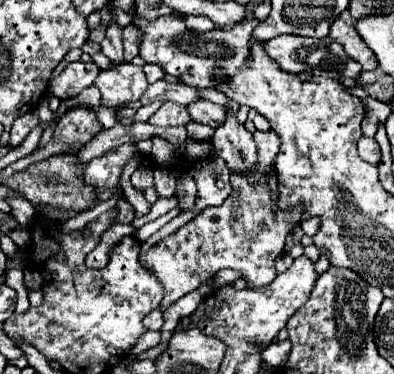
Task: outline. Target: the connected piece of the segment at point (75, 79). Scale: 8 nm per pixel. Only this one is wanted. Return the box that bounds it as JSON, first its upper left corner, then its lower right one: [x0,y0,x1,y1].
[50,60,100,100]

